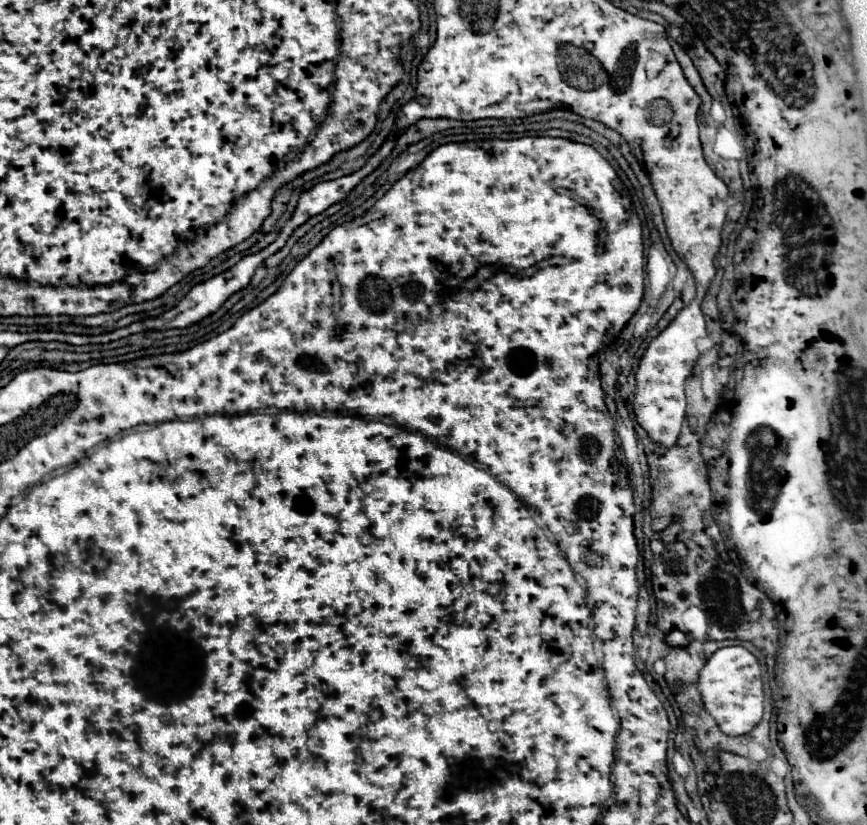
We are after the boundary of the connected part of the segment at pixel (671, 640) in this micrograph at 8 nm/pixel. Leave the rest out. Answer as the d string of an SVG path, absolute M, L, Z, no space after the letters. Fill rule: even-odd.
M672 627L668 633L666 633L666 639L664 639L670 647L686 647L690 641L688 641L688 635L684 631L680 631L678 627Z

